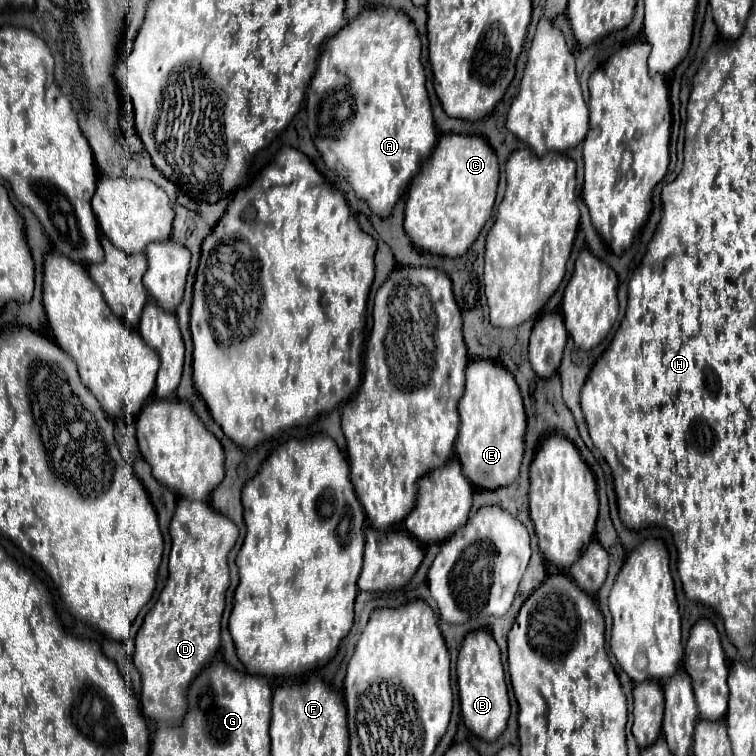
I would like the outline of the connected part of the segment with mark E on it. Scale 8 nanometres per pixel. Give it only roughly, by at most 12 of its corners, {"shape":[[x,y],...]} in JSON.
{"shape":[[474,358],[456,456],[486,490],[518,478],[526,414],[514,374]]}

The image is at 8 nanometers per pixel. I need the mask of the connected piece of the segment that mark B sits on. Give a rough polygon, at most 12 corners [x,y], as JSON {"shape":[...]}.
{"shape":[[466,634],[458,690],[466,728],[496,740],[510,716],[500,650]]}

